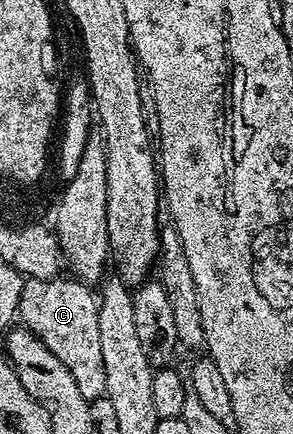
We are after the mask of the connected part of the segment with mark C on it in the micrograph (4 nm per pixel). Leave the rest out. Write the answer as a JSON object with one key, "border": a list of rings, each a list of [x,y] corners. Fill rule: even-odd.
{"border":[[[25,279],[20,295],[18,320],[40,339],[58,362],[70,370],[82,398],[89,402],[106,393],[106,366],[102,362],[102,346],[98,335],[98,296],[83,280]]]}

